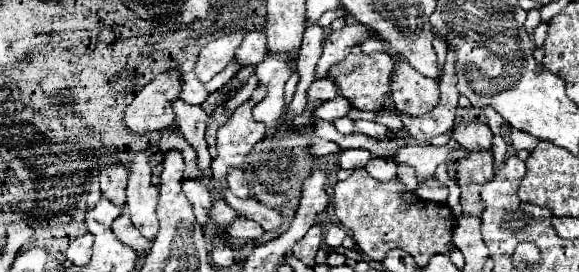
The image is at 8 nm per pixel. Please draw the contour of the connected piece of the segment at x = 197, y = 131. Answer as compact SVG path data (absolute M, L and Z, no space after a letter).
M174 100L172 108L174 108L174 114L176 114L174 124L178 126L182 136L186 138L186 141L198 154L198 166L208 168L210 154L208 154L205 140L208 114L202 110L202 106L192 106L192 104L186 104L182 100Z

